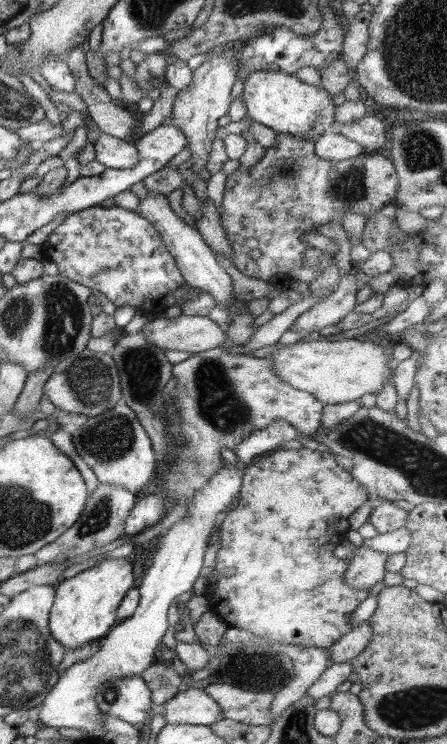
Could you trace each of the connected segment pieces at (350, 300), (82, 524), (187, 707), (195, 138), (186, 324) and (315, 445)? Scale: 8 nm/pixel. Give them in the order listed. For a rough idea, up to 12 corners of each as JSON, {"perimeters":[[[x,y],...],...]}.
{"perimeters":[[[357,272],[298,316],[291,330],[307,333],[336,325],[356,306]],[[99,482],[80,518],[34,556],[84,559],[122,538],[139,495]],[[203,688],[179,691],[161,709],[168,724],[210,726],[223,717]],[[234,53],[193,70],[172,107],[197,175],[238,78]],[[157,316],[141,330],[162,350],[200,353],[226,344],[210,317]],[[278,419],[248,434],[233,452],[243,467],[291,440],[308,450],[333,454],[314,438]]]}

